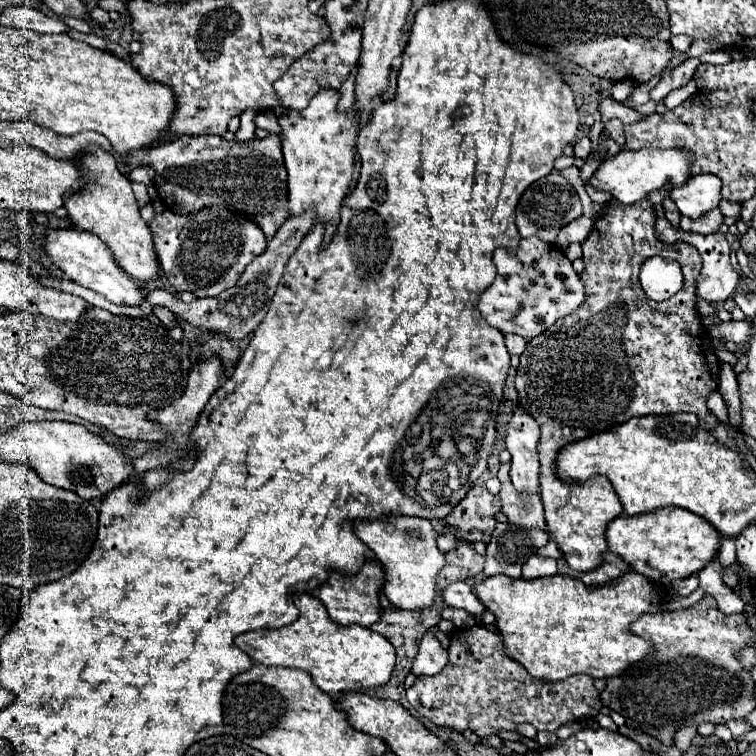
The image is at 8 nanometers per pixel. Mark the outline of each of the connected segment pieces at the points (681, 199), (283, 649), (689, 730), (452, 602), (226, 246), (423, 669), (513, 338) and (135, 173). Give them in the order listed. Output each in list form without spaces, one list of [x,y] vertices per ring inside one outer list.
[[[693,175],[681,189],[671,189],[669,197],[675,201],[681,215],[689,219],[701,217],[705,211],[713,209],[721,201],[721,179],[713,175]]]
[[[295,593],[293,603],[299,609],[299,617],[293,623],[281,629],[259,629],[243,633],[235,639],[235,645],[257,663],[297,667],[307,671],[315,685],[331,697],[347,691],[381,687],[389,681],[395,667],[395,647],[385,637],[371,631],[369,627],[337,625],[329,619],[325,605],[309,593]]]
[[[693,725],[689,727],[681,727],[677,733],[675,733],[675,741],[673,745],[679,749],[679,751],[687,751],[689,745],[691,745],[691,739],[697,735],[697,729]]]
[[[455,581],[453,585],[445,587],[441,593],[443,601],[447,607],[455,607],[455,609],[465,609],[471,615],[481,615],[485,611],[483,603],[477,601],[473,587],[465,581]]]
[[[217,205],[217,209],[201,209],[193,217],[185,217],[173,211],[163,211],[149,223],[159,265],[167,275],[175,291],[191,291],[197,297],[217,297],[221,291],[233,287],[245,267],[259,257],[269,239],[255,221],[239,217]]]
[[[427,631],[419,645],[419,653],[413,661],[411,671],[415,675],[437,675],[445,665],[447,665],[447,651],[441,647],[437,637],[431,631]]]
[[[505,335],[505,345],[507,345],[507,351],[509,351],[509,355],[521,355],[523,353],[523,349],[525,349],[525,339],[523,337],[519,337],[519,335]]]
[[[149,167],[133,169],[131,175],[129,175],[131,181],[139,181],[139,183],[143,183],[143,185],[151,185],[151,183],[153,183],[153,177],[155,177],[155,173],[153,173],[153,169],[149,169]]]

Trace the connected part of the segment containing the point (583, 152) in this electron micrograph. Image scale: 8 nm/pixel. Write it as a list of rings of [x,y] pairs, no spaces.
[[[581,137],[581,139],[577,139],[577,143],[575,143],[575,157],[579,157],[579,159],[587,159],[589,155],[591,155],[591,141],[589,141],[589,137]]]

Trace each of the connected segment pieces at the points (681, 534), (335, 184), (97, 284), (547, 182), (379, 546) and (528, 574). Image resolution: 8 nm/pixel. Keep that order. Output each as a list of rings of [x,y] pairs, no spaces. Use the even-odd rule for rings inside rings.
[[[665,509],[665,515],[641,513],[631,517],[623,513],[609,525],[607,543],[609,551],[623,557],[637,573],[651,581],[669,585],[671,581],[685,579],[711,563],[721,547],[721,535],[695,513],[687,513],[685,509]]]
[[[321,89],[303,111],[287,111],[279,119],[279,125],[283,127],[279,137],[283,141],[287,167],[287,213],[289,217],[295,217],[311,209],[315,211],[315,221],[325,225],[321,249],[327,247],[339,225],[339,209],[351,183],[353,153],[359,131],[359,117],[355,109],[337,113],[337,101],[339,91]]]
[[[49,229],[43,235],[43,249],[47,257],[53,261],[53,265],[67,275],[67,279],[73,279],[79,285],[103,295],[111,303],[131,305],[131,307],[141,305],[141,285],[133,281],[133,277],[129,277],[113,261],[111,251],[93,233],[85,233],[79,229]]]
[[[551,171],[547,177],[535,181],[519,199],[517,205],[517,229],[521,237],[537,235],[545,243],[555,243],[561,227],[571,223],[581,215],[581,201],[577,191],[559,175],[559,171]]]
[[[381,515],[381,519],[355,519],[355,535],[375,553],[385,569],[383,595],[401,609],[425,609],[435,603],[435,579],[445,565],[445,555],[437,549],[437,533],[429,519],[405,515]]]
[[[541,555],[529,557],[529,561],[523,565],[523,577],[525,579],[537,579],[537,577],[547,577],[557,573],[557,561],[547,559]]]

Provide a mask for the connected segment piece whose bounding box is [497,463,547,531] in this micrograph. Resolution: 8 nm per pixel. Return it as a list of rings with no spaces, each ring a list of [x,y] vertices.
[[[501,463],[499,467],[499,481],[501,481],[501,491],[499,491],[499,497],[501,497],[501,505],[503,505],[503,513],[507,515],[509,523],[513,525],[519,525],[519,527],[539,527],[543,531],[547,531],[547,525],[545,525],[545,517],[543,517],[543,505],[541,501],[537,499],[535,493],[517,493],[513,489],[513,483],[511,483],[511,477],[509,477],[509,463]]]

